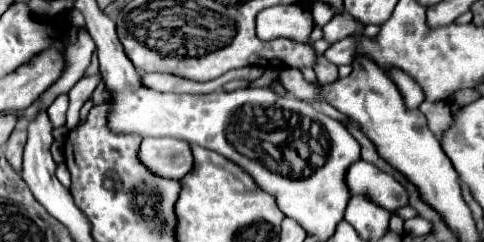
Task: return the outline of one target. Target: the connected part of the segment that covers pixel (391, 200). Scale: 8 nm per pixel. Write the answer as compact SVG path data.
M357 160L347 168L345 182L351 196L365 196L389 212L407 206L405 188L395 178L377 170L365 160Z

